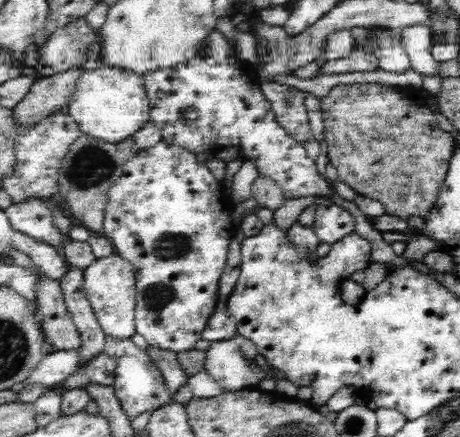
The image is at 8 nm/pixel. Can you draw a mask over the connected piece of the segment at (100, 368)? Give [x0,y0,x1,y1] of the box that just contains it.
[55,351,115,395]

